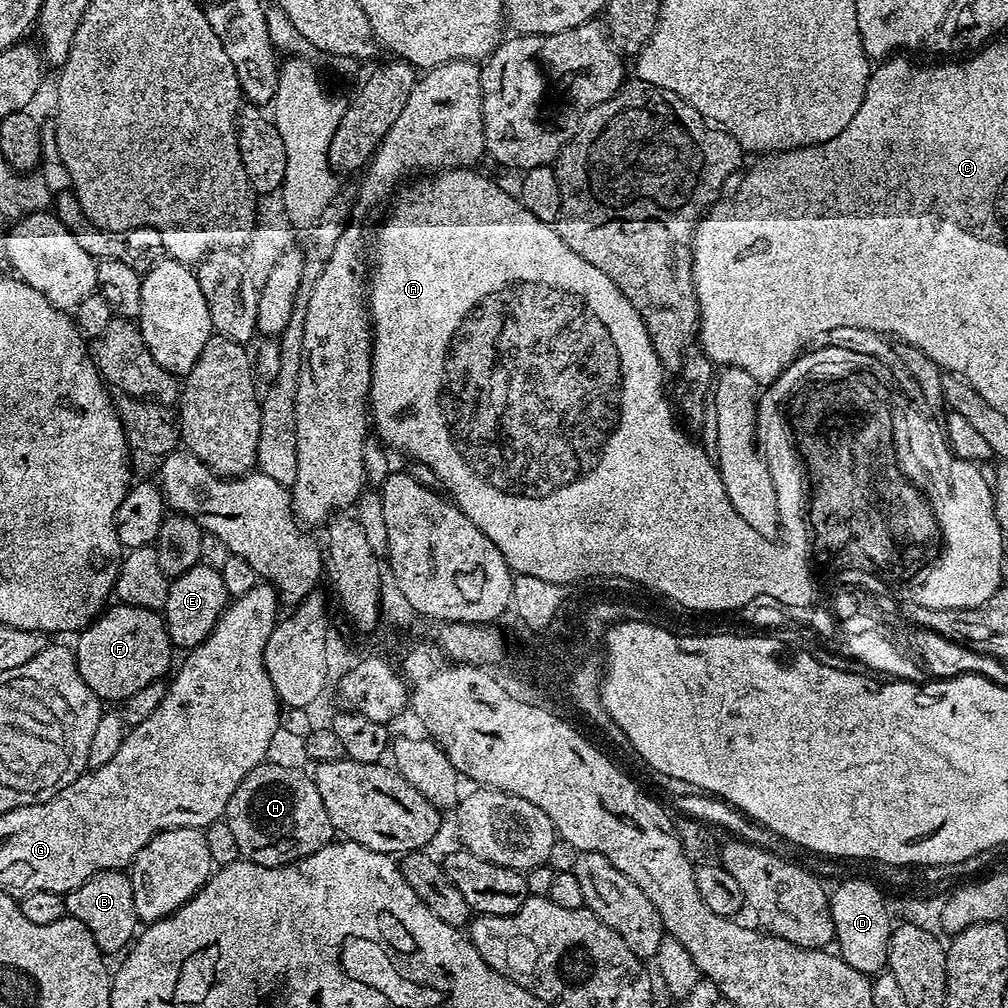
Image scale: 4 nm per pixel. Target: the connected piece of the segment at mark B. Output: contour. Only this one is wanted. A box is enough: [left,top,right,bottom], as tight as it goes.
[64,871,137,953]

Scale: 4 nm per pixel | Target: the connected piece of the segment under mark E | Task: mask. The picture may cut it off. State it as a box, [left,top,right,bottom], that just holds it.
[162,562,230,649]

